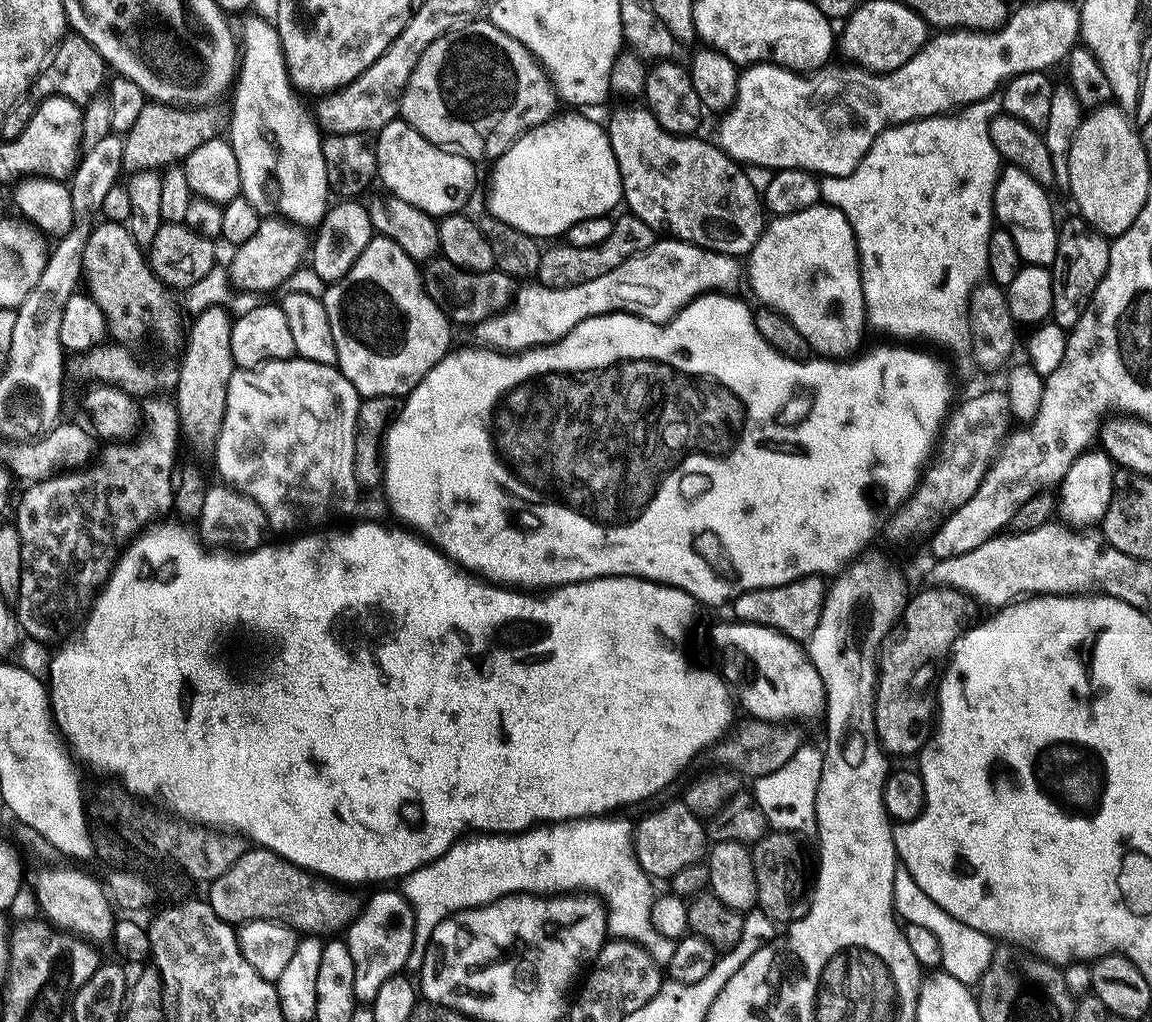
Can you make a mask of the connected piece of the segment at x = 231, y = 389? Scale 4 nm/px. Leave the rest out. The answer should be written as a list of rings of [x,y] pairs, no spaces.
[[[293,358],[233,371],[226,390],[225,417],[214,449],[219,479],[254,498],[262,506],[273,533],[304,534],[331,525],[331,520],[352,516],[358,505],[354,438],[361,399],[352,383],[331,364]]]

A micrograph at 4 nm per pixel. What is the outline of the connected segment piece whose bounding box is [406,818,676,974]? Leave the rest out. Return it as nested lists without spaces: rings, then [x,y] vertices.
[[[585,818],[575,822],[552,822],[547,826],[533,826],[527,832],[517,832],[515,834],[468,834],[456,841],[450,846],[450,850],[446,850],[446,854],[442,854],[434,862],[430,862],[426,866],[422,866],[418,870],[414,870],[406,877],[406,895],[408,901],[412,904],[414,910],[414,942],[410,950],[412,957],[412,966],[408,969],[409,973],[419,973],[418,964],[422,966],[424,961],[424,952],[428,948],[428,943],[432,940],[432,931],[442,923],[449,914],[454,912],[465,912],[468,908],[481,908],[484,904],[489,904],[495,900],[499,900],[502,896],[511,896],[513,894],[568,894],[573,890],[587,890],[589,893],[595,894],[606,905],[608,913],[608,931],[617,940],[632,940],[636,944],[640,944],[643,948],[647,948],[652,953],[653,958],[658,962],[666,962],[674,954],[676,949],[673,941],[667,940],[663,934],[652,924],[652,901],[654,899],[654,891],[652,892],[653,877],[648,876],[643,870],[636,857],[636,847],[632,844],[634,835],[634,824],[628,820],[612,820],[616,818]]]

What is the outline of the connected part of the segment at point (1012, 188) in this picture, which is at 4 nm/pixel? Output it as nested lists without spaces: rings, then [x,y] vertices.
[[[1008,164],[1001,169],[992,198],[993,217],[1014,239],[1021,261],[1044,267],[1050,266],[1053,262],[1057,248],[1056,234],[1058,231],[1046,192],[1047,189],[1030,178],[1025,171],[1018,170],[1017,167]]]

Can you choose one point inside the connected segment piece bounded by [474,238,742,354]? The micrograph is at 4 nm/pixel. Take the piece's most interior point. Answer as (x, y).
(657, 284)

